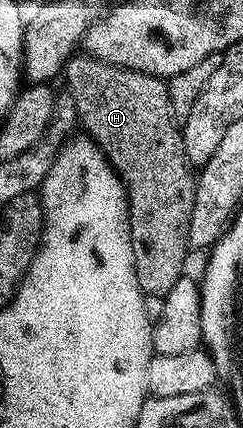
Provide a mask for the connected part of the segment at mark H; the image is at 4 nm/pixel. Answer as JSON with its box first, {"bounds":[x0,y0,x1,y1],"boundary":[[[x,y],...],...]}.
{"bounds":[62,55,196,295],"boundary":[[[73,55],[64,63],[62,81],[68,84],[66,93],[73,99],[79,128],[104,150],[108,160],[112,162],[115,172],[119,174],[121,182],[126,186],[126,192],[128,194],[128,224],[132,235],[132,254],[134,255],[134,267],[136,268],[136,278],[138,279],[140,292],[145,295],[163,295],[168,293],[170,287],[174,287],[174,283],[178,283],[178,279],[185,276],[186,273],[186,269],[184,269],[184,255],[188,255],[190,251],[188,248],[188,224],[190,223],[190,215],[192,214],[192,207],[194,205],[196,186],[194,184],[193,166],[188,164],[188,156],[184,154],[184,138],[182,136],[181,126],[177,124],[172,116],[167,80],[155,77],[154,75],[146,75],[142,71],[123,69],[117,65],[107,65],[99,61],[96,57]]]}

